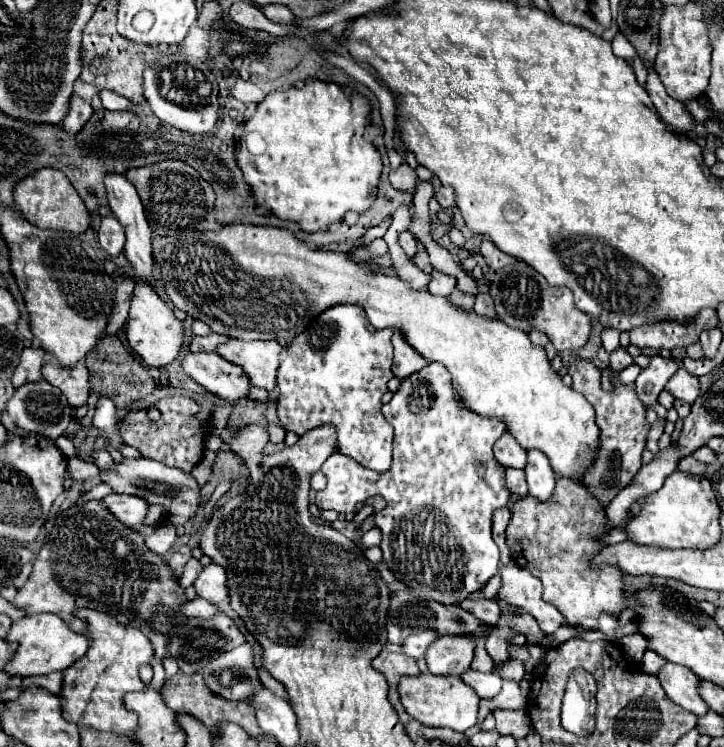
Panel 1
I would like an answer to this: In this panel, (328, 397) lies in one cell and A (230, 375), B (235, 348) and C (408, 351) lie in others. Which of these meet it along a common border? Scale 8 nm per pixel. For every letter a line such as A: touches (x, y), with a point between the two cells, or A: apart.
A: apart
B: touches (277, 370)
C: touches (393, 353)

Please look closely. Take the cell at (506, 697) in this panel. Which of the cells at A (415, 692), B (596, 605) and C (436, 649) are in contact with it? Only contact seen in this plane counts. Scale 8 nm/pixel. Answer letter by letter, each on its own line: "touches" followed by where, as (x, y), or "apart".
A: touches (478, 711)
B: apart
C: apart

